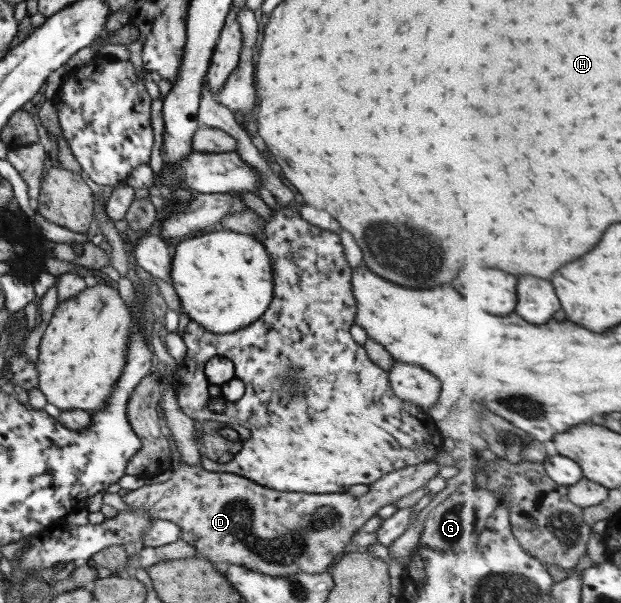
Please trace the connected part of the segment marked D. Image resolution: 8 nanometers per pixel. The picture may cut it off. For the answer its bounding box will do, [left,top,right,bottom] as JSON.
[121,461,443,578]

